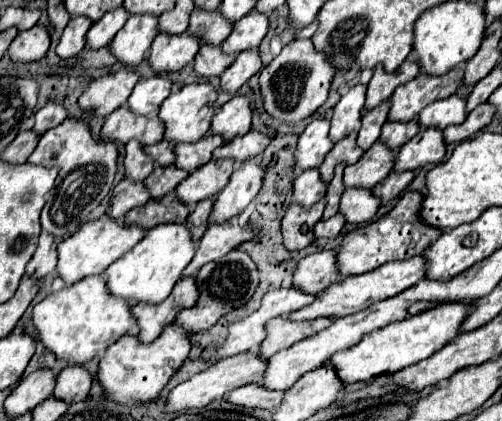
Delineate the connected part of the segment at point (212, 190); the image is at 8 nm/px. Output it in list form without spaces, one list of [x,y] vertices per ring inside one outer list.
[[[209,160],[205,166],[189,174],[175,188],[175,194],[183,204],[193,208],[197,202],[219,194],[225,188],[231,172],[233,172],[233,160]]]

